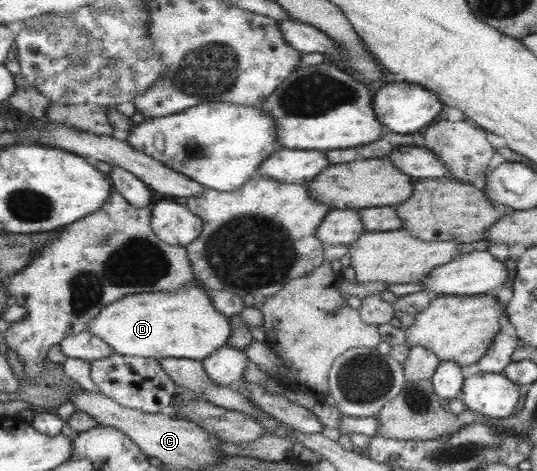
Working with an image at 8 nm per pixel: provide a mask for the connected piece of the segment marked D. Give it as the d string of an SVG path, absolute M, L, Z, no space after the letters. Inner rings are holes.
M197 281L186 282L172 291L144 292L125 295L117 302L103 307L96 318L91 319L86 325L86 330L92 335L97 335L102 342L114 350L115 354L152 358L155 360L173 357L174 359L196 359L201 361L208 358L214 351L226 347L230 335L229 318L214 307L205 287Z

